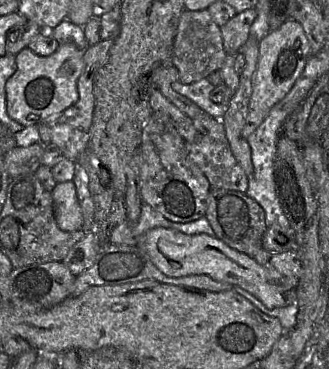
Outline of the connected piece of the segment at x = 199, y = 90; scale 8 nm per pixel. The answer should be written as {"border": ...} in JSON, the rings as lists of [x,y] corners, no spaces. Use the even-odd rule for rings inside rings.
{"border":[[[208,78],[190,84],[183,84],[178,80],[172,84],[172,88],[177,93],[190,99],[212,117],[222,120],[228,109],[228,104],[215,103],[211,100],[210,93],[214,87]]]}

